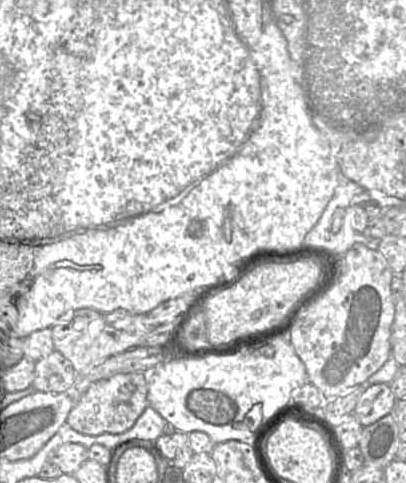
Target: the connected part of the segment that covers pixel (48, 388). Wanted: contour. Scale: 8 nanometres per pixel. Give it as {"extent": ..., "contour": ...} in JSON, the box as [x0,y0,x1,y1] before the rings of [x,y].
{"extent":[33,351,78,393],"contour":[[[59,351],[37,361],[33,385],[37,391],[61,393],[78,377],[72,363]]]}

